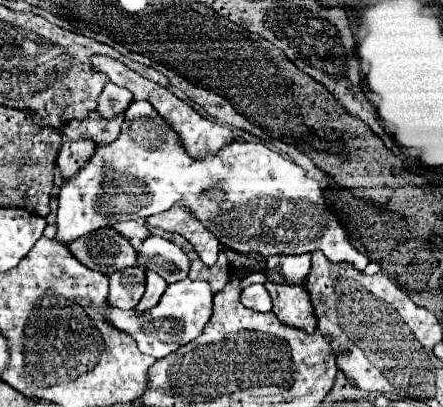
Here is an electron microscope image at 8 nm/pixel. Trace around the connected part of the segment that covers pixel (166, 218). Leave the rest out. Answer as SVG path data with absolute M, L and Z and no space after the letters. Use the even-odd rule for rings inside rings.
M179 203L165 213L153 215L147 219L147 223L151 227L159 227L163 231L171 231L171 233L179 233L181 237L185 237L197 251L197 255L201 257L203 263L213 265L219 257L219 241L215 239L215 235L211 235L185 207L181 207Z

